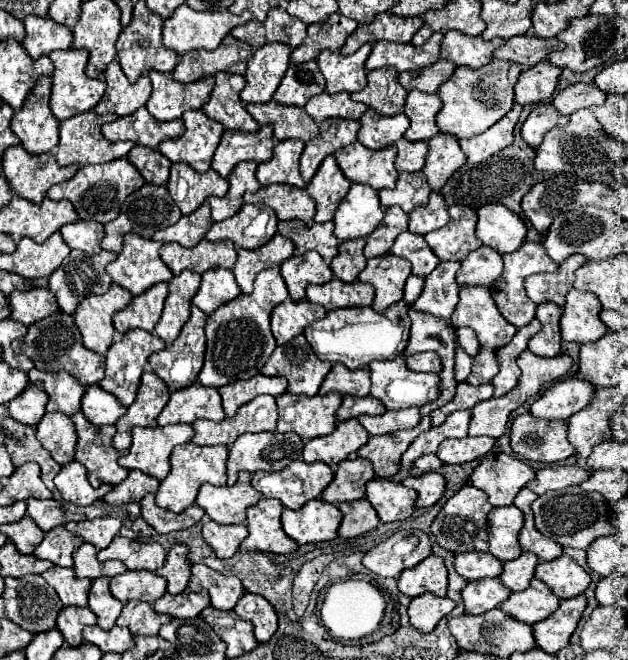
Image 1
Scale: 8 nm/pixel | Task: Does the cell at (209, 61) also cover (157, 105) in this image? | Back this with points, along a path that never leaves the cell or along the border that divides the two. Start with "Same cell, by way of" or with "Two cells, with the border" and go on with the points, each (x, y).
Two cells, with the border (171, 73), (172, 78), (174, 80), (183, 83), (195, 82), (196, 80), (201, 80), (206, 76), (214, 75)

